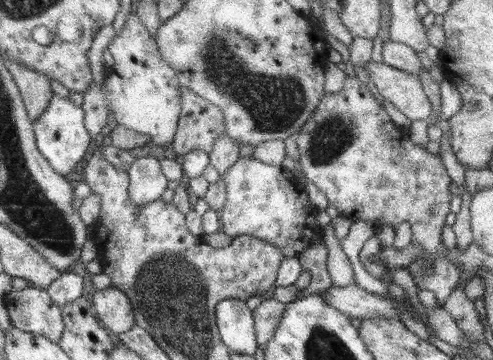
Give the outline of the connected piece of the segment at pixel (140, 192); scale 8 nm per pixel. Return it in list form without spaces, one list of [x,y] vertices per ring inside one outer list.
[[[151,155],[136,158],[127,172],[129,198],[137,208],[161,198],[167,188],[168,180],[161,170],[160,160]]]

